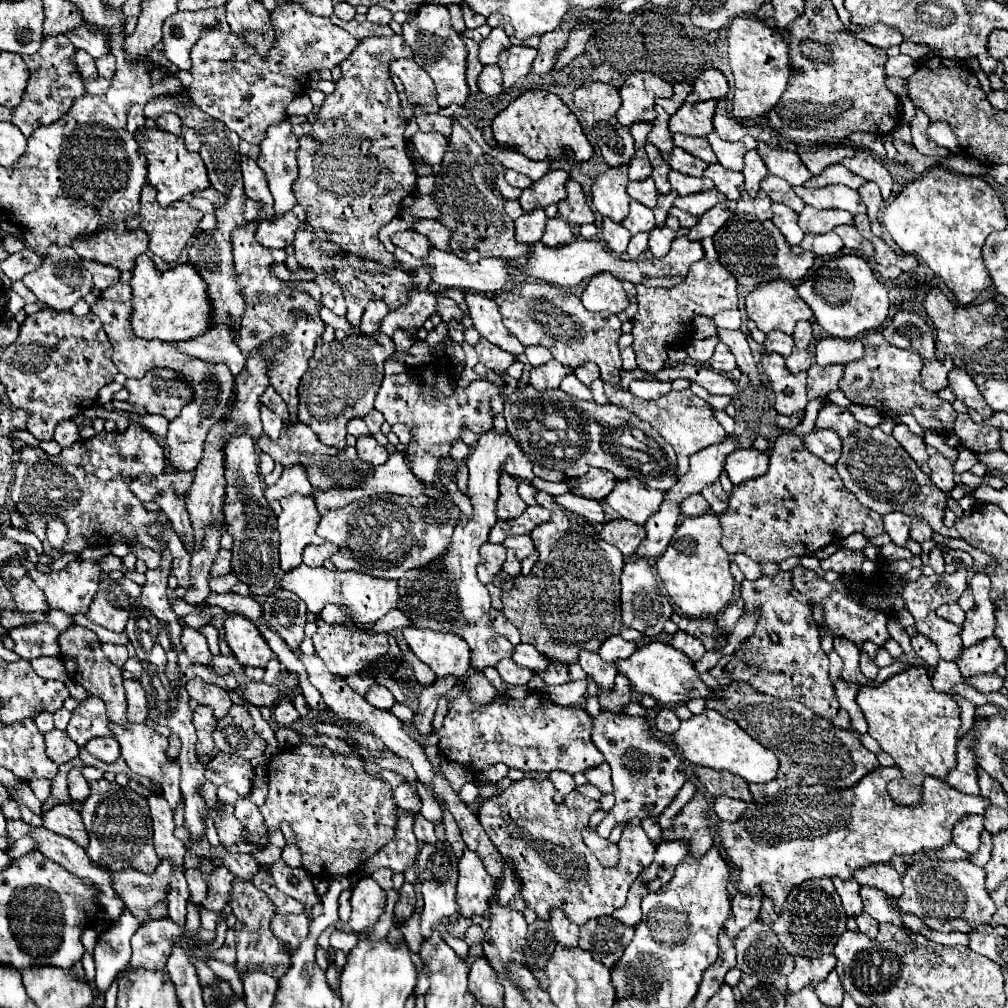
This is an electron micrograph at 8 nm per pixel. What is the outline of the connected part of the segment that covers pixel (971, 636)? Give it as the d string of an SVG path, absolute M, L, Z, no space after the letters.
M976 572L970 580L974 608L966 612L962 626L962 644L972 646L994 634L994 604L990 600L990 578L986 572Z

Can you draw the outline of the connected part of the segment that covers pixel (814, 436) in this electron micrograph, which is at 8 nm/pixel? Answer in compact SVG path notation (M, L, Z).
M818 430L818 432L810 432L804 436L804 444L808 446L808 450L822 458L824 462L828 462L830 466L836 464L836 460L840 458L840 450L842 450L842 442L840 436L836 436L832 430Z

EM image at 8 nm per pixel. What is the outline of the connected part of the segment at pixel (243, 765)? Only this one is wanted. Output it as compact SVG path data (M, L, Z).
M218 752L206 766L206 778L220 786L228 786L236 790L240 796L246 796L252 788L252 776L254 770L246 758L240 758L236 754L224 754Z

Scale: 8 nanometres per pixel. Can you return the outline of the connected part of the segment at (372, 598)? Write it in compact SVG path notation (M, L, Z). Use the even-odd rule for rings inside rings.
M300 564L296 570L286 572L280 580L280 586L294 592L314 614L318 614L328 602L344 604L350 608L352 620L362 624L378 622L384 614L388 614L392 608L398 606L398 598L400 598L396 580L374 578L362 572L330 572L326 568L310 568L306 564Z

